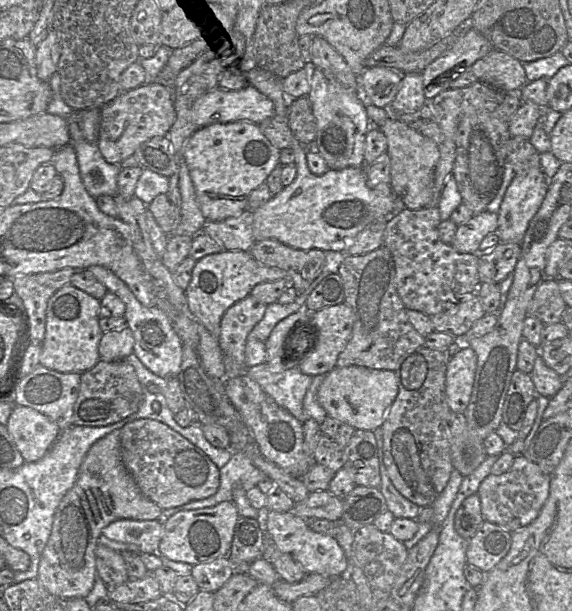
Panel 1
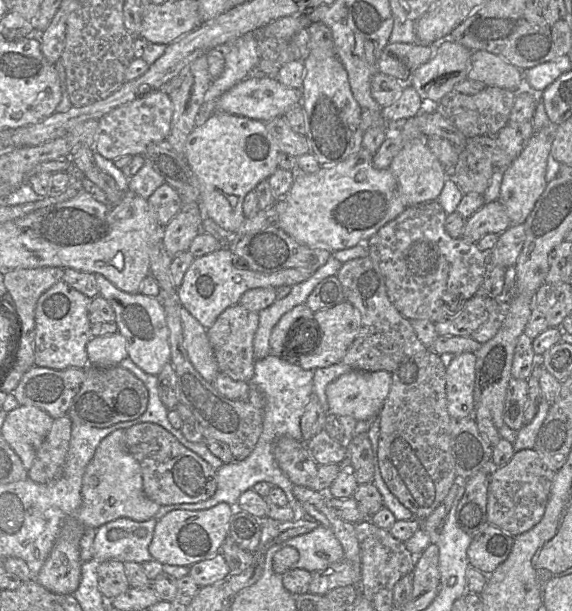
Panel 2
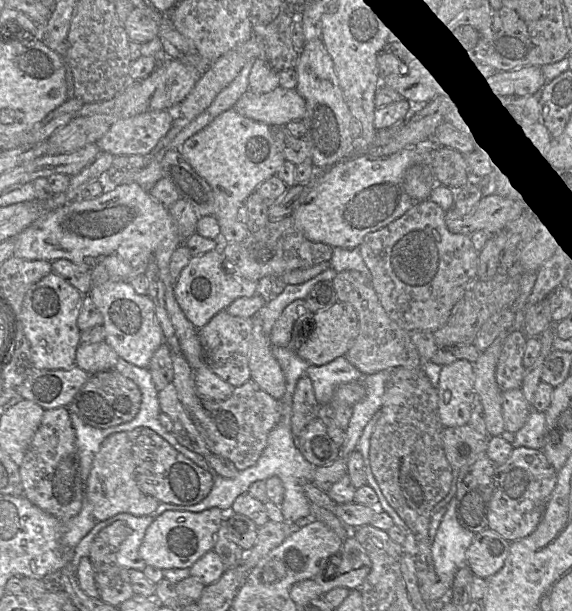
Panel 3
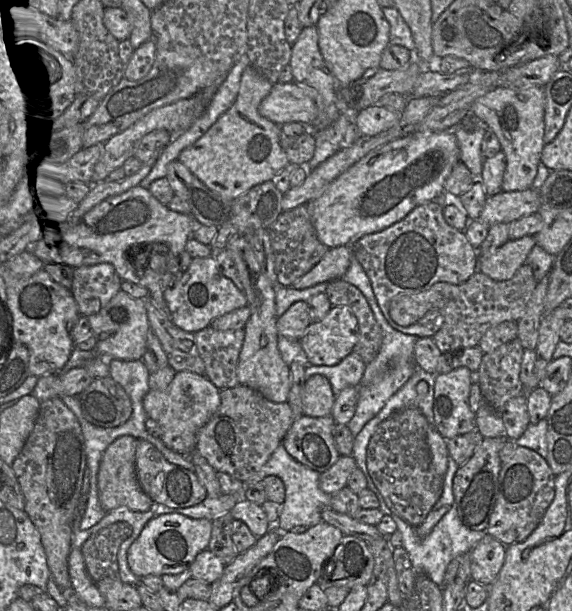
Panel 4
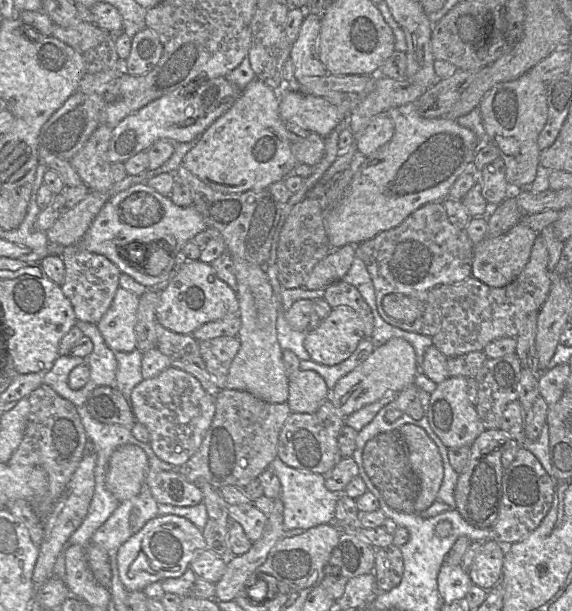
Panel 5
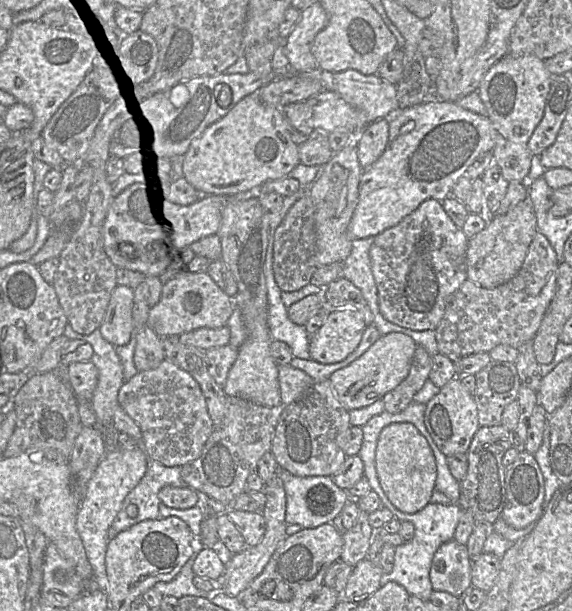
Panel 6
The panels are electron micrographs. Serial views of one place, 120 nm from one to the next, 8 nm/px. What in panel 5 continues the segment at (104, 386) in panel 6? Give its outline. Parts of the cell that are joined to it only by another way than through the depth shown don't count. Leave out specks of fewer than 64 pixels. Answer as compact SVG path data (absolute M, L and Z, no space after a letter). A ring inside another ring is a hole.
M77 320L76 326L93 342L93 351L86 357L86 364L90 368L90 381L99 386L117 387L117 360L115 352L106 344L95 324Z

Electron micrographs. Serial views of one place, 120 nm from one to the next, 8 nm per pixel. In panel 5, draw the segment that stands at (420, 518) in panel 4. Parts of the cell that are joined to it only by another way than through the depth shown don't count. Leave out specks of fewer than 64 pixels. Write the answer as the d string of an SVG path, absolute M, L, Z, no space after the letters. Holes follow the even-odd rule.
M380 433L370 439L364 447L362 460L368 477L379 490L386 504L399 512L415 513L414 504L419 494L420 484L409 463L406 447L398 433Z

